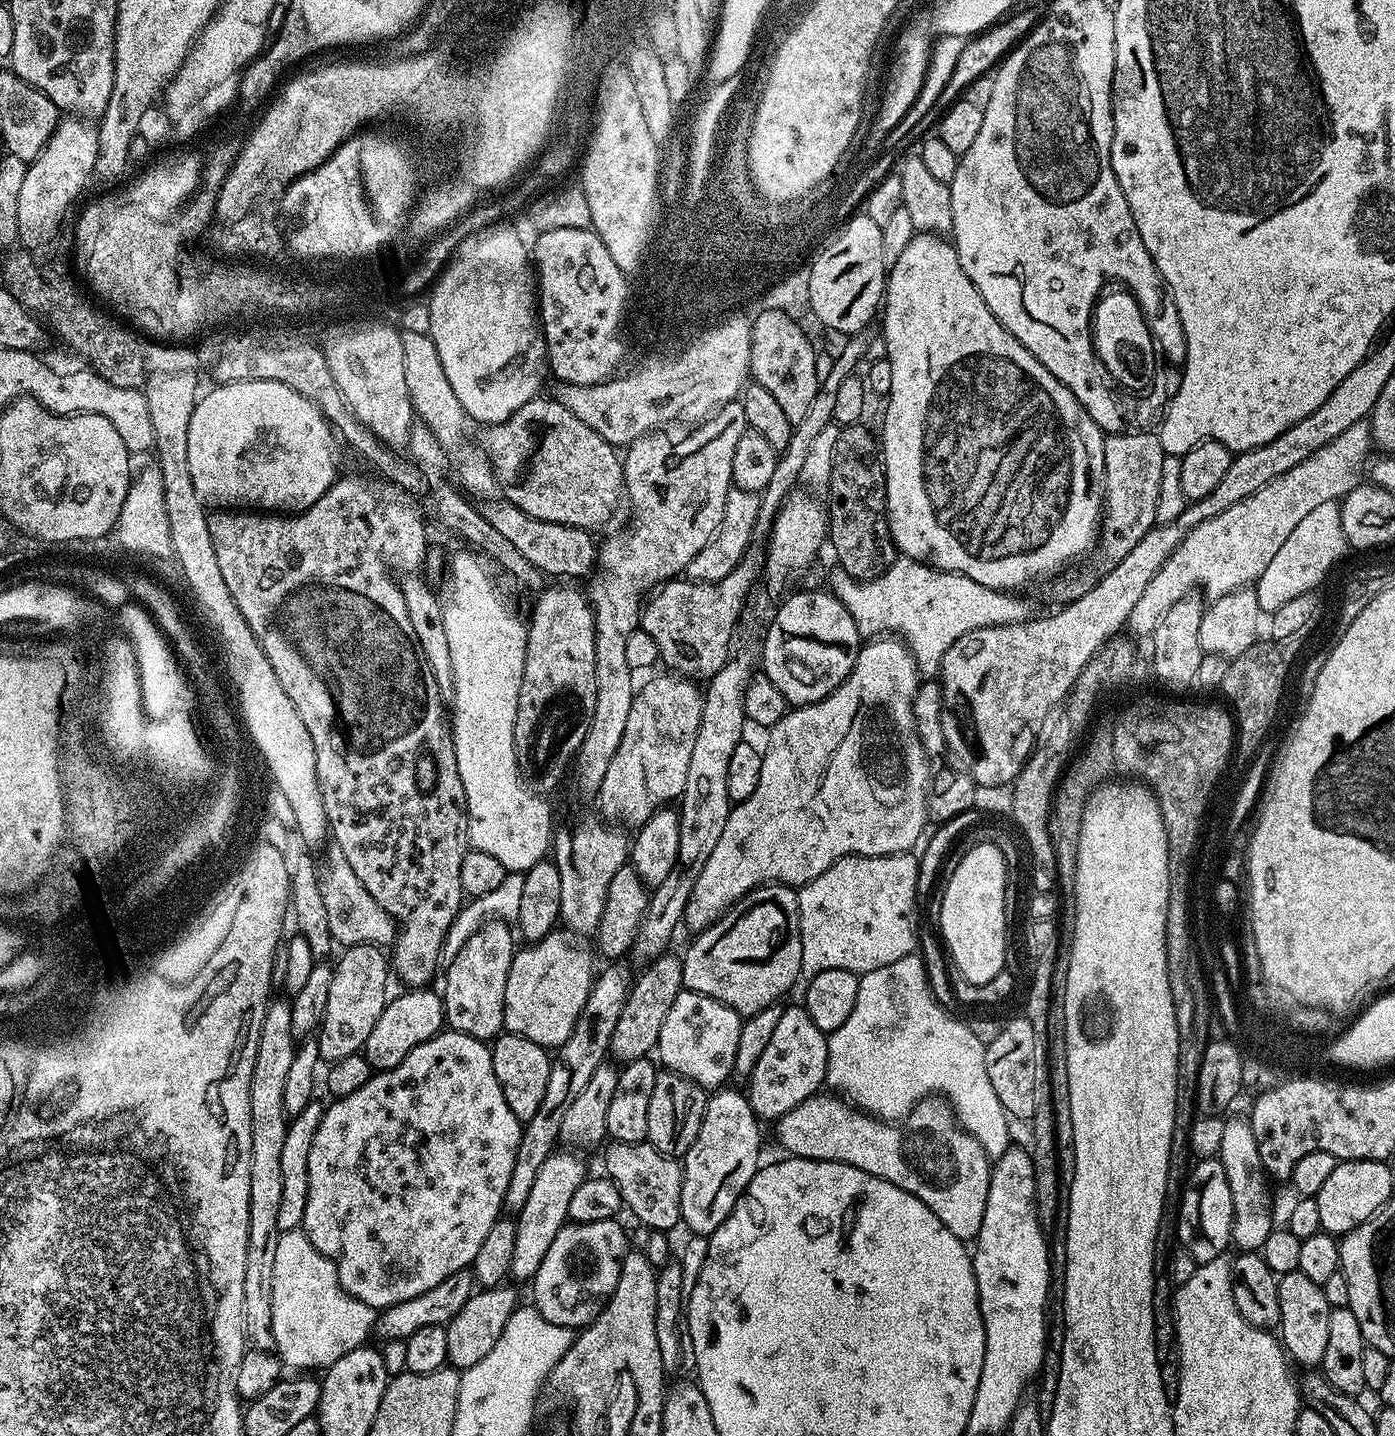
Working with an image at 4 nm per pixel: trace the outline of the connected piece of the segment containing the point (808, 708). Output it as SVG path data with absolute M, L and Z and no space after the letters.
M872 638L861 647L858 658L854 662L854 670L826 698L813 704L793 707L784 713L767 733L768 745L763 745L762 774L758 774L758 787L750 798L741 804L733 804L730 818L726 818L726 827L722 830L722 838L718 838L718 846L710 854L706 866L702 866L702 874L694 882L694 890L690 894L690 902L686 902L683 927L689 928L692 934L709 928L719 916L723 916L733 904L743 901L747 892L753 892L764 884L787 884L803 886L818 874L822 874L834 862L847 856L889 856L895 852L912 852L915 844L925 835L924 827L930 824L928 819L928 785L930 783L930 761L920 741L916 729L916 719L912 709L912 700L920 689L922 677L917 671L916 657L911 649L900 638Z

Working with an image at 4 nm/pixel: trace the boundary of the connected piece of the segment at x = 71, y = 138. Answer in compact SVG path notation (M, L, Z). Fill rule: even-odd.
M88 118L61 119L53 136L35 161L28 164L22 190L16 203L16 229L28 246L48 240L60 228L68 207L92 180L94 162L98 158L97 125Z

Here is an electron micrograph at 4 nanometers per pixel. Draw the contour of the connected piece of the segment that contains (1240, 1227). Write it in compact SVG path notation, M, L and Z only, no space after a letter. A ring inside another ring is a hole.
M1247 1115L1225 1119L1222 1126L1222 1146L1218 1159L1226 1170L1226 1182L1230 1182L1230 1198L1234 1201L1232 1219L1232 1244L1245 1252L1255 1252L1270 1238L1272 1221L1272 1192L1268 1189L1270 1177L1264 1171L1262 1158L1258 1154L1258 1142L1254 1142L1254 1130Z

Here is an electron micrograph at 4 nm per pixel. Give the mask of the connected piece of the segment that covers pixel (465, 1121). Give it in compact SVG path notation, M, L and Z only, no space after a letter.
M442 1030L437 1036L414 1046L398 1066L377 1071L362 1090L354 1090L354 1094L333 1099L331 1103L325 1107L322 1126L318 1126L314 1146L310 1146L310 1194L306 1198L302 1231L318 1251L336 1261L344 1289L366 1302L366 1306L383 1310L391 1304L406 1302L406 1298L418 1298L418 1294L426 1294L430 1286L438 1286L442 1278L450 1278L450 1274L469 1267L490 1226L501 1219L506 1186L510 1186L510 1174L514 1174L514 1160L524 1133L522 1121L514 1118L514 1110L506 1106L506 1094L502 1094L502 1086L498 1086L498 1078L494 1078L491 1047L483 1040L470 1038L470 1034Z

